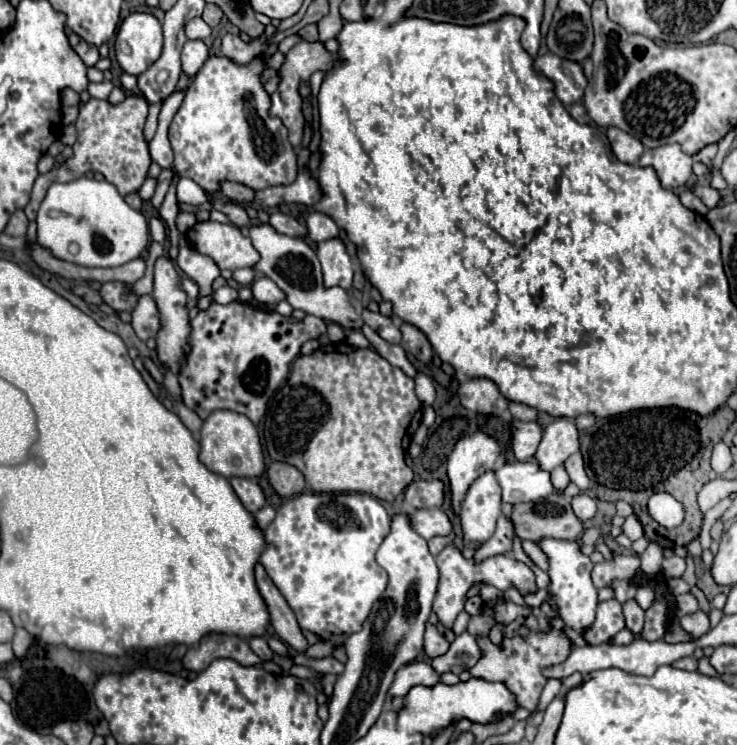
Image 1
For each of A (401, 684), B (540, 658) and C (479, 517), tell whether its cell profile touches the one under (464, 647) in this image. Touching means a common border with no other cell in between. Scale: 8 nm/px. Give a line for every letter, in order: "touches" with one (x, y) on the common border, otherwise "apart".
A: touches (434, 669)
B: touches (481, 652)
C: apart

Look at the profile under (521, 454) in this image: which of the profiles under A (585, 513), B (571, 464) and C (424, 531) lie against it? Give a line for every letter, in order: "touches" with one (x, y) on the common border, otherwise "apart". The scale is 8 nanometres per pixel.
A: apart
B: apart
C: apart

